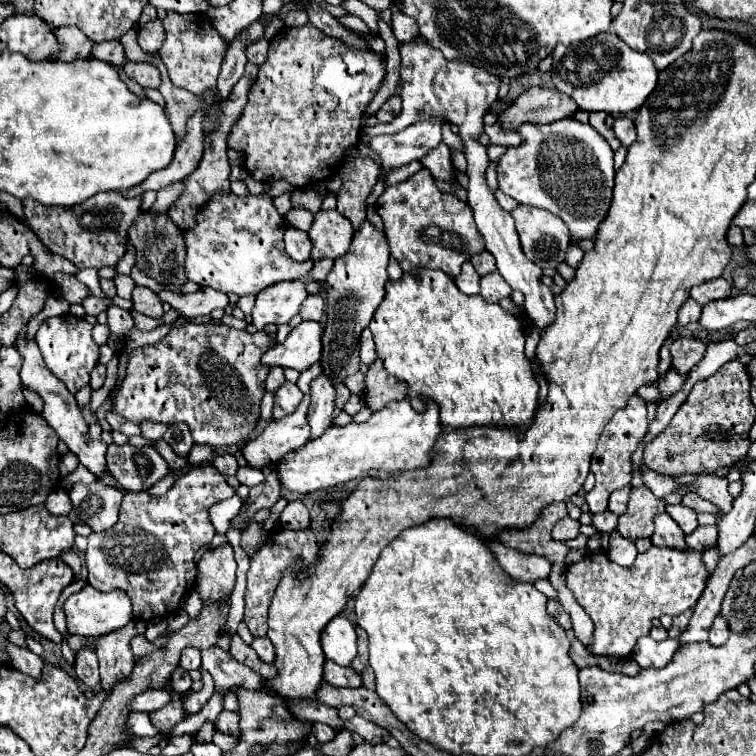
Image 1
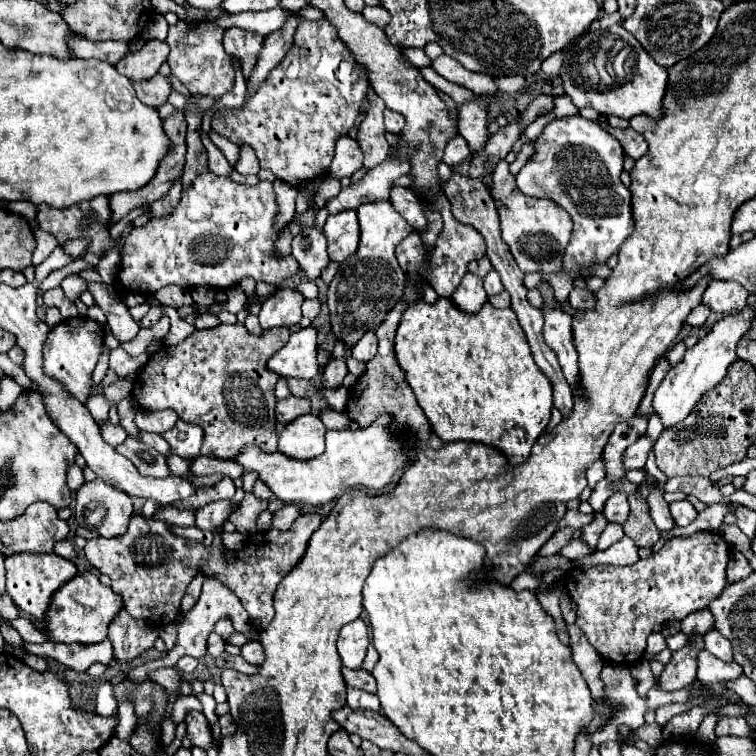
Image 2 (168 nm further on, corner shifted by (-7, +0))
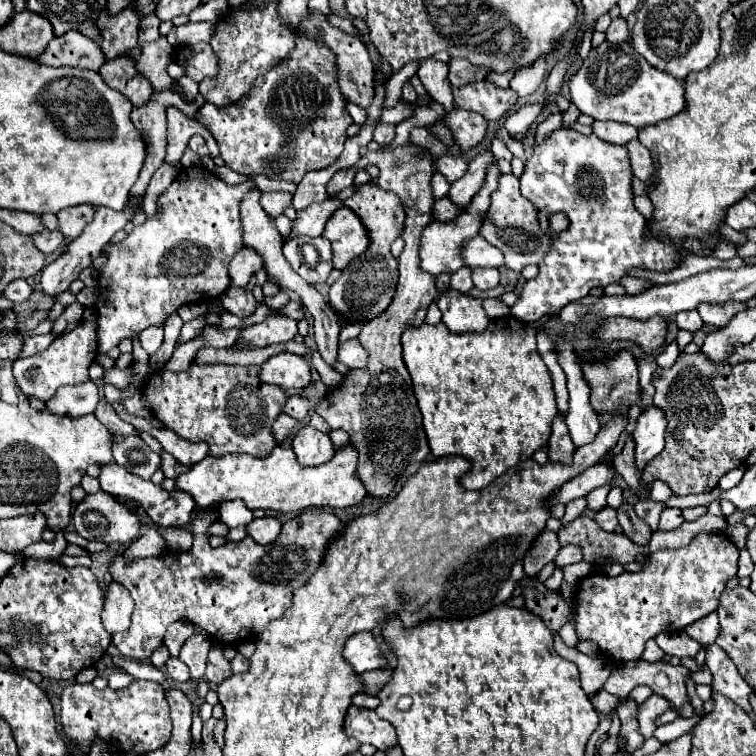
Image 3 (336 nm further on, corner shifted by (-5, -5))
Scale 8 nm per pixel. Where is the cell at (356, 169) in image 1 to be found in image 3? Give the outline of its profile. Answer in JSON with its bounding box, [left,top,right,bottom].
[300,11,374,109]

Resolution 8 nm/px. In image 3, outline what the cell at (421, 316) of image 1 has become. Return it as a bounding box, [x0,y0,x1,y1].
[402,315,558,489]

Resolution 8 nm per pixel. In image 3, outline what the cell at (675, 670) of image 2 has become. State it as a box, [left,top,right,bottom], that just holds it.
[638,695,670,739]

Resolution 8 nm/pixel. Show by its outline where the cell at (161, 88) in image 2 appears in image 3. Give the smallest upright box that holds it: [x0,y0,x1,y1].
[132,91,204,197]

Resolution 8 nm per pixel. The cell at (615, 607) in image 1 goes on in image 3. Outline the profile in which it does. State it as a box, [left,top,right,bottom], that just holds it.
[574,533,738,663]

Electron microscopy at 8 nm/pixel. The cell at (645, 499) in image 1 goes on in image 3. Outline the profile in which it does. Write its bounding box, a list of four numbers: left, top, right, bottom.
[618,503,652,545]

